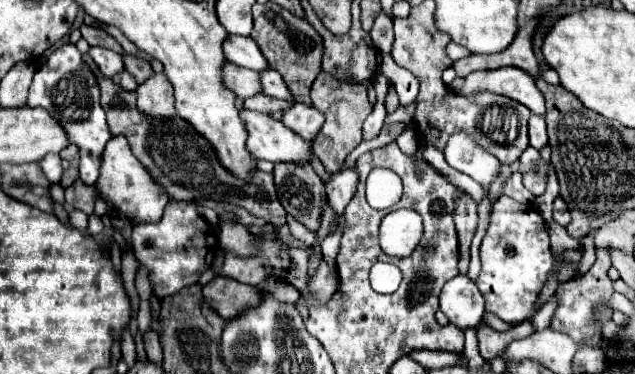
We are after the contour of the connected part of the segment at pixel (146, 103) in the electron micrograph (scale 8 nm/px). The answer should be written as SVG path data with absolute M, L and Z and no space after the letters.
M156 73L148 77L136 89L138 93L138 109L146 115L154 117L172 117L176 115L174 109L174 87L166 79L164 73Z

